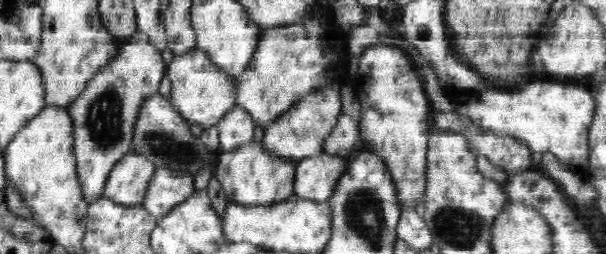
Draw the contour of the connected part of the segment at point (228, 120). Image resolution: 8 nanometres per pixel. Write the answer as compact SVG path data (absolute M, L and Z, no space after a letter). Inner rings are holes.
M238 105L216 123L219 129L220 151L229 152L254 139L256 123L252 116Z

